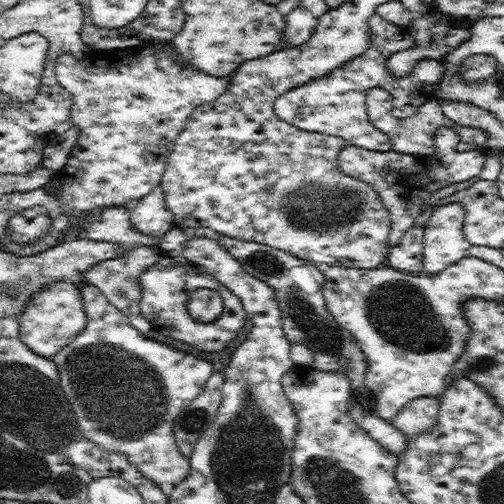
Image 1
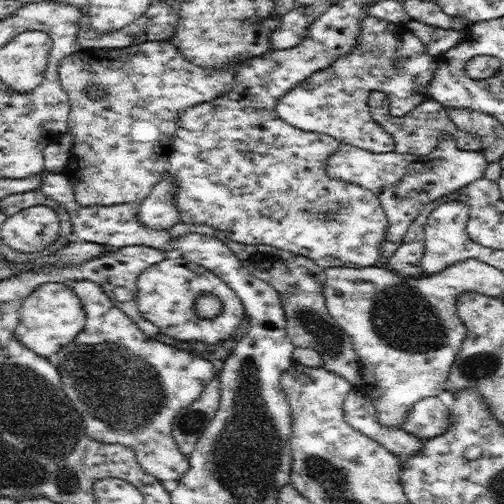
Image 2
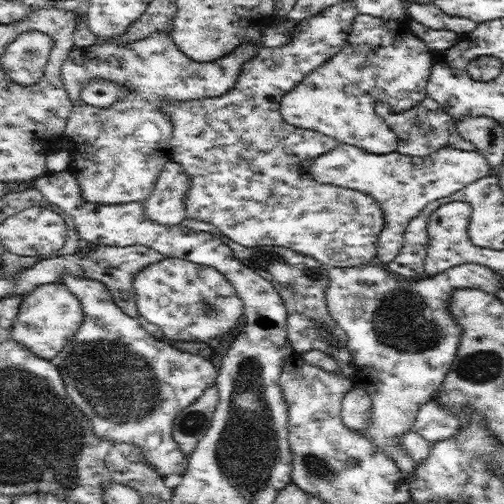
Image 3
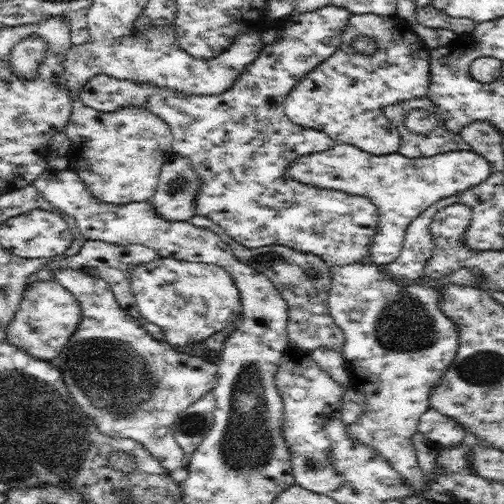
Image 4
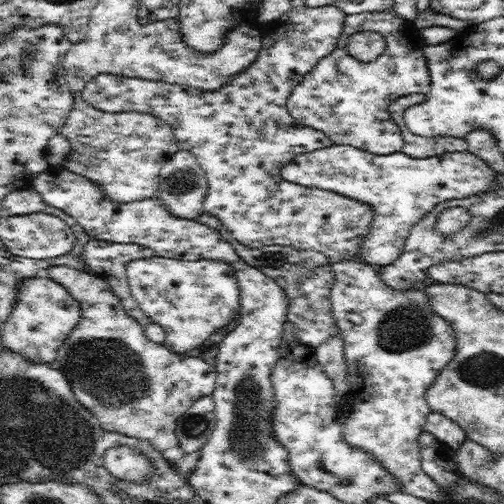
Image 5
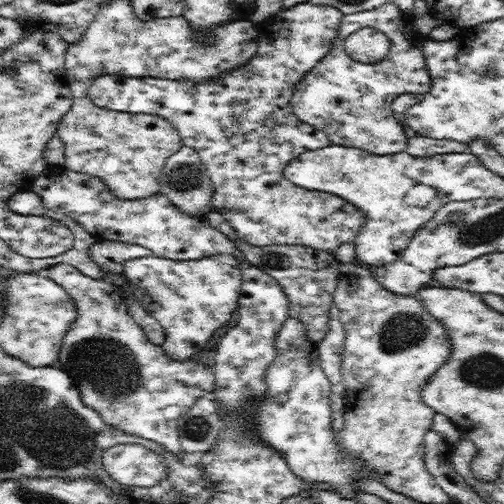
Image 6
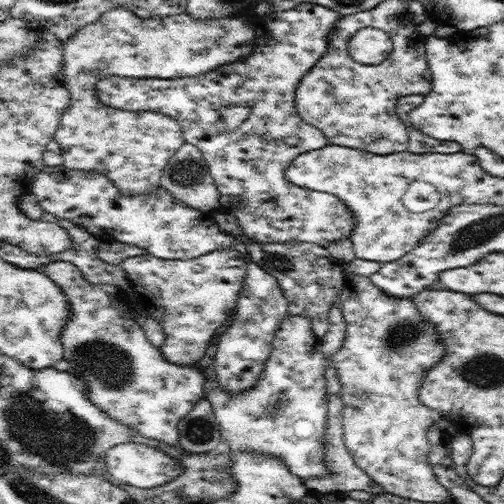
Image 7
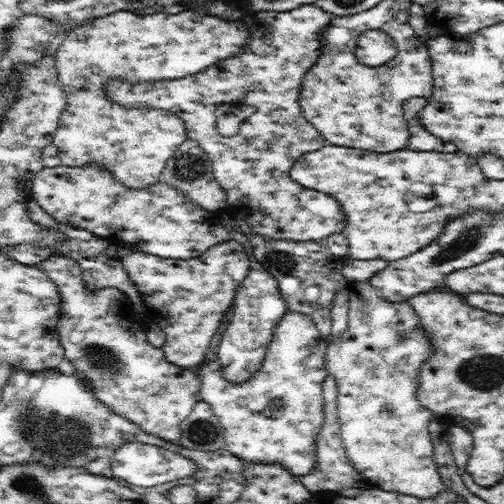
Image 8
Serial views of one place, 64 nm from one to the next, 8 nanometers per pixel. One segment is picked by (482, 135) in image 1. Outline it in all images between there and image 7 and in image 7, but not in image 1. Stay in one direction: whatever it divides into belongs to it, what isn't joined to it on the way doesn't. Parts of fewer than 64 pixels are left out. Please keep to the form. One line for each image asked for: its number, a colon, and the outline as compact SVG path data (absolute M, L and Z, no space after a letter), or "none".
2: M371 90L367 94L367 112L371 114L371 118L393 138L393 152L399 154L413 154L413 156L427 156L435 150L437 142L439 142L439 134L451 134L455 136L457 148L459 150L473 150L479 152L481 150L481 138L475 132L467 132L467 130L459 130L455 128L453 120L447 116L445 108L437 102L437 100L423 100L411 114L403 116L403 118L395 118L389 114L389 98L381 92L381 90Z
3: M423 98L417 106L413 106L407 112L401 114L393 114L391 106L385 100L375 100L375 114L387 124L389 130L393 130L393 134L397 136L397 152L405 154L405 156L419 156L425 158L433 152L437 152L443 146L453 146L457 150L467 150L467 152L475 152L475 144L471 140L461 138L461 134L457 132L455 120L451 114L447 114L435 100L431 98Z
4: M409 100L403 104L387 104L383 108L383 116L391 122L393 128L397 128L401 136L401 148L397 154L403 154L407 158L429 158L447 150L465 150L471 152L471 146L451 128L445 126L445 122L439 118L437 126L429 132L413 132L405 126L405 118L411 110L425 106L421 100Z
5: M395 100L391 102L387 108L389 108L389 118L397 124L401 136L403 136L403 146L399 152L411 156L411 158L433 158L433 156L439 156L439 154L453 154L453 152L467 152L469 144L463 140L463 138L453 138L453 136L417 136L413 134L411 130L405 128L405 122L403 122L403 114L405 114L405 108L409 108L411 104L417 104L413 100Z
6: M399 94L391 104L391 114L403 126L403 132L407 136L407 148L405 148L407 154L411 154L415 158L427 158L427 156L435 156L435 154L467 152L467 144L463 144L459 140L449 140L449 138L447 140L435 140L435 138L413 134L413 130L405 126L405 118L403 118L403 112L409 110L409 106L413 106L413 104L417 104L417 100L407 98L405 94Z
7: M409 94L409 96L401 96L395 104L395 114L401 120L401 124L407 128L407 136L409 136L409 146L407 152L411 154L455 154L461 152L463 148L457 142L447 142L447 140L435 140L431 136L421 134L419 130L415 130L409 122L409 110L417 108L423 102L421 94Z

